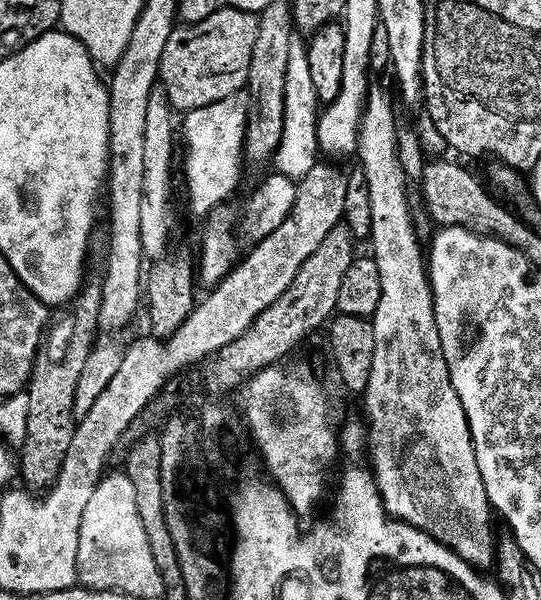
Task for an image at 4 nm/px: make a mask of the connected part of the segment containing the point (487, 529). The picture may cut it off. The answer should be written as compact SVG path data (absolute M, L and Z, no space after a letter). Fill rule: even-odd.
M377 89L370 90L361 123L359 160L365 166L363 178L368 183L371 201L371 255L379 265L379 277L383 277L383 301L379 301L377 314L371 320L377 341L375 365L369 388L363 396L365 411L369 414L367 451L373 454L371 471L376 478L381 500L385 502L385 510L396 522L406 523L427 533L475 568L492 568L496 564L499 548L499 539L493 536L494 516L491 514L487 489L483 485L483 473L479 473L467 413L459 393L455 393L443 353L433 308L433 284L429 281L427 255L424 250L421 252L417 227L409 212L410 184L400 165L398 144L397 115L388 97Z

